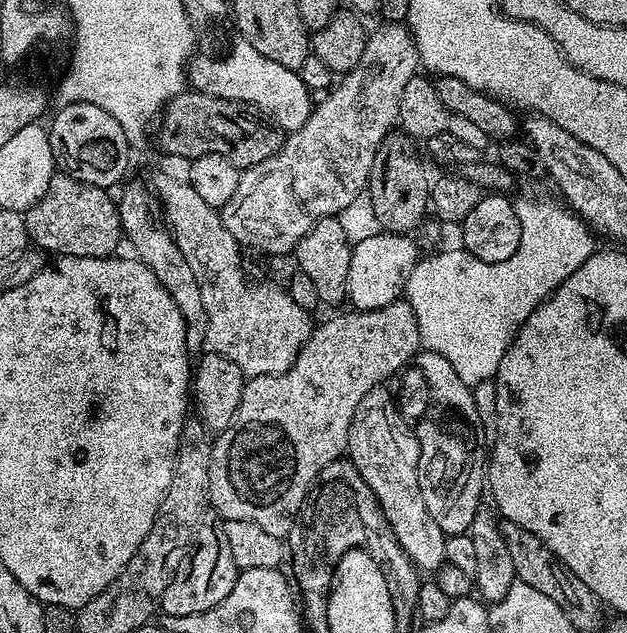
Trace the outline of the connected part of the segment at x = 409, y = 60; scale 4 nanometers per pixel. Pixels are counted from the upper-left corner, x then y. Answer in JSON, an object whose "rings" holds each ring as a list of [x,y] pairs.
{"rings":[[[382,22],[381,27],[377,27],[368,32],[365,48],[363,49],[363,57],[359,61],[359,65],[355,70],[348,72],[344,76],[345,83],[338,82],[324,96],[325,99],[314,106],[313,111],[307,117],[305,122],[298,131],[288,132],[284,136],[281,148],[271,157],[267,157],[267,161],[259,161],[259,165],[244,168],[239,174],[239,185],[235,189],[235,193],[231,197],[231,201],[227,201],[224,207],[220,208],[221,220],[223,225],[227,225],[227,233],[231,233],[231,237],[235,237],[235,241],[241,244],[242,248],[253,251],[262,251],[265,255],[285,255],[296,248],[297,242],[317,224],[320,219],[331,219],[337,217],[340,212],[354,201],[355,197],[359,197],[369,185],[369,174],[371,173],[371,165],[375,165],[375,153],[379,149],[379,145],[385,139],[385,136],[394,130],[395,124],[398,122],[397,114],[399,113],[399,101],[403,97],[403,89],[407,89],[407,81],[411,81],[414,75],[418,74],[421,67],[421,58],[419,57],[419,49],[413,40],[412,33],[409,32],[405,23],[386,23]]]}

